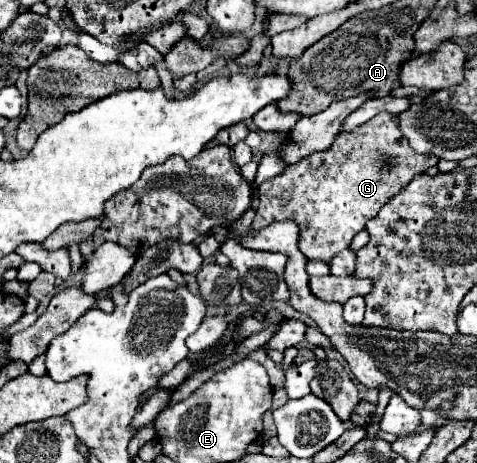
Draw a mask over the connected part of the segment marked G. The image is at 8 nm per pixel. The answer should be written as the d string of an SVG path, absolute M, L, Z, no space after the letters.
M381 112L373 116L369 122L353 128L353 132L341 132L329 150L321 154L311 154L305 160L285 168L283 174L275 176L257 186L257 216L253 220L253 228L261 230L275 220L293 220L299 230L299 248L311 260L329 262L337 252L349 248L353 236L365 228L365 222L377 216L383 204L391 200L401 188L405 188L417 174L423 174L427 168L439 162L437 156L431 154L417 154L407 138L401 134L397 116L389 112Z

